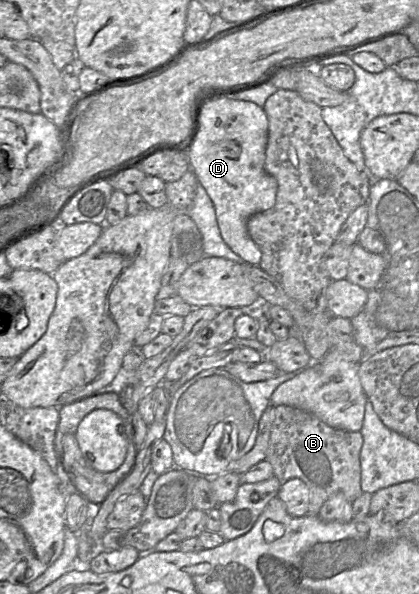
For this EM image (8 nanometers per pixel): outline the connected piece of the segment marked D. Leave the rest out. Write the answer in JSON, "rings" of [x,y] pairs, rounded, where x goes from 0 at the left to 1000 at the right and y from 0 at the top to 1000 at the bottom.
{"rings":[[[525,163],[494,170],[480,184],[477,215],[449,254],[453,285],[506,337],[527,397],[582,441],[616,446],[625,426],[589,387],[592,369],[649,350],[663,306],[632,288],[640,199],[606,172]]]}

